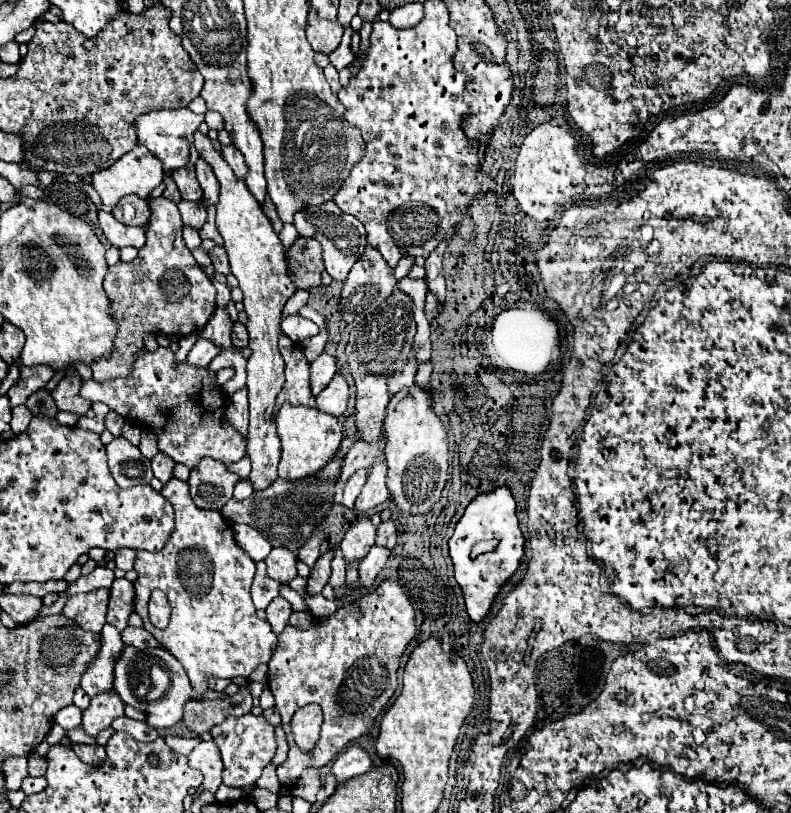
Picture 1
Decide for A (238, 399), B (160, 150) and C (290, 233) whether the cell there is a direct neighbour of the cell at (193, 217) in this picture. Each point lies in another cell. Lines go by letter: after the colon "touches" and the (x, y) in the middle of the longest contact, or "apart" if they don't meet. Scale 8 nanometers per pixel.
A: apart
B: apart
C: apart

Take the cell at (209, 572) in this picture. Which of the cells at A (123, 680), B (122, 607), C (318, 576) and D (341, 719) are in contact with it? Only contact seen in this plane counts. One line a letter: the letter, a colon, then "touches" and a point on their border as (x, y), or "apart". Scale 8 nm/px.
A: touches (182, 665)
B: touches (133, 597)
C: apart
D: touches (276, 648)

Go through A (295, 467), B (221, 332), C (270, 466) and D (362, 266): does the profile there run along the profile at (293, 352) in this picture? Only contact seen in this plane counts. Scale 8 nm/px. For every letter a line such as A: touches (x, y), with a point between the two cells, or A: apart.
A: touches (294, 405)
B: apart
C: touches (284, 372)
D: apart

